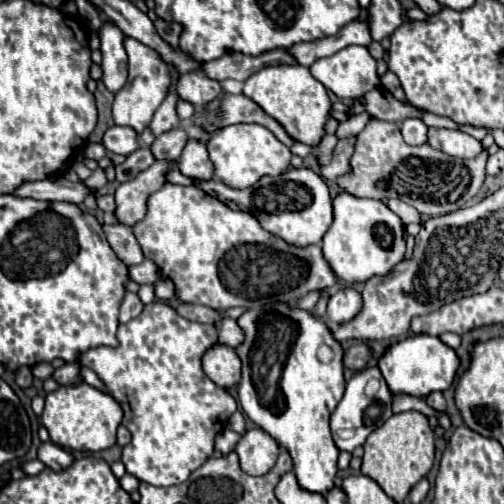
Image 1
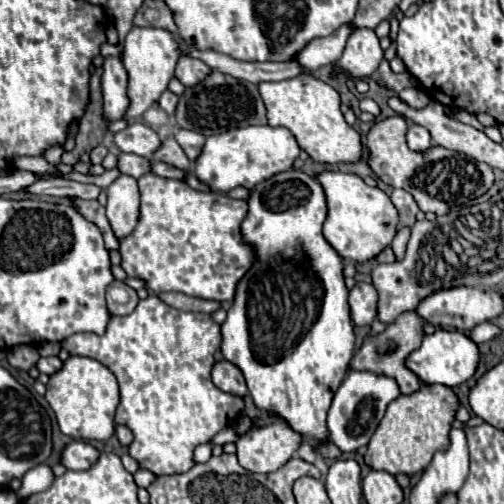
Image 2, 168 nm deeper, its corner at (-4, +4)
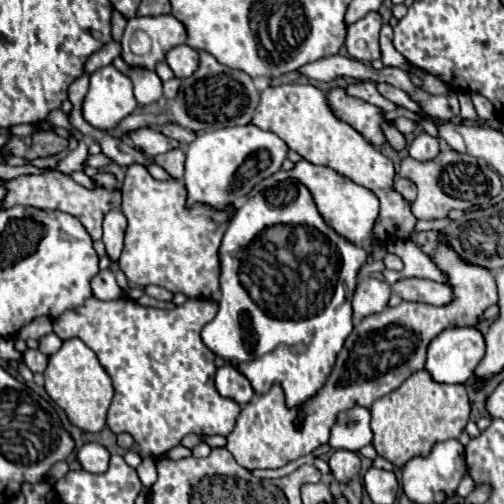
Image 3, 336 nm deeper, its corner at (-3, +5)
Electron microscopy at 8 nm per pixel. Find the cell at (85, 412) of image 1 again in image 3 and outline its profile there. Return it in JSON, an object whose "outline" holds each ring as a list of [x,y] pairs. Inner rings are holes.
{"outline":[[[79,337],[63,341],[61,349],[49,355],[49,363],[47,369],[43,371],[43,377],[45,377],[45,391],[61,409],[65,409],[73,425],[91,433],[97,433],[105,427],[105,415],[113,399],[111,377],[101,367],[97,355]]]}

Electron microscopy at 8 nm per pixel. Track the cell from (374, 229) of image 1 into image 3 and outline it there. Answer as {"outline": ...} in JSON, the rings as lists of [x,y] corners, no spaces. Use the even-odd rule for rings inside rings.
{"outline":[[[299,161],[299,163],[295,163],[295,167],[291,171],[279,171],[275,175],[275,179],[289,179],[289,177],[301,181],[311,191],[321,217],[341,237],[345,237],[347,241],[351,241],[355,245],[361,245],[365,239],[373,237],[373,225],[379,215],[379,199],[369,189],[353,183],[351,179],[335,173],[329,167],[313,165],[309,161]]]}

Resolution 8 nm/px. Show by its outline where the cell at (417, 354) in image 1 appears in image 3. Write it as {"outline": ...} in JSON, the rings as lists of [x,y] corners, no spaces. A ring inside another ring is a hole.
{"outline":[[[455,327],[441,331],[429,345],[425,369],[437,383],[467,383],[473,377],[477,363],[485,355],[485,339],[475,327]]]}

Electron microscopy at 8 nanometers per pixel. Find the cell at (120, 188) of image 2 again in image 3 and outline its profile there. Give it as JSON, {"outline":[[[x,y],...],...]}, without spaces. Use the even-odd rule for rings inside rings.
{"outline":[[[109,211],[103,219],[103,237],[101,241],[105,243],[107,257],[111,259],[113,265],[117,265],[119,255],[123,251],[123,235],[127,229],[127,219],[121,211]]]}

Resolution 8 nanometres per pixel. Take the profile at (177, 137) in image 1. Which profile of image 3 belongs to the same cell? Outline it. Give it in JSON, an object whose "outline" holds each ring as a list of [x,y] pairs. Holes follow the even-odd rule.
{"outline":[[[173,149],[169,153],[163,153],[163,155],[157,155],[153,159],[159,167],[163,167],[173,179],[183,179],[183,163],[185,163],[185,153],[183,149]]]}

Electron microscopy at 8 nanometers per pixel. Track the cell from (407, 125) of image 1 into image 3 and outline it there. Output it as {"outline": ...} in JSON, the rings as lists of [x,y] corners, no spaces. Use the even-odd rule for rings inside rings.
{"outline":[[[421,133],[413,139],[413,143],[409,145],[409,155],[417,161],[431,161],[433,157],[439,155],[439,141],[427,133]]]}

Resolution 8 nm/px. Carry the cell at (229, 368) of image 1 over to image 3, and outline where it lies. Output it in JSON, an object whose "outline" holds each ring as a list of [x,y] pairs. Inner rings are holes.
{"outline":[[[223,365],[221,369],[217,369],[215,383],[217,383],[217,391],[223,397],[229,397],[239,405],[245,405],[255,397],[255,391],[249,379],[243,373],[239,373],[233,365]]]}

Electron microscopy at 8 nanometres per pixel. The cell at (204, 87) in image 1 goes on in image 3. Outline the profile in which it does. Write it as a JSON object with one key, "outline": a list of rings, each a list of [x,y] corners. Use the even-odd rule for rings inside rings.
{"outline":[[[183,43],[183,45],[169,49],[169,53],[165,55],[165,61],[171,67],[171,71],[175,73],[175,77],[185,79],[185,77],[193,75],[195,69],[199,67],[199,53],[193,47]]]}

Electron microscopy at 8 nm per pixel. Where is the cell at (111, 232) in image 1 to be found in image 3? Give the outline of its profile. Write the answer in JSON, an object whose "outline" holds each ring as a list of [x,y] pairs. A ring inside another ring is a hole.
{"outline":[[[45,171],[39,175],[21,175],[15,179],[9,179],[3,183],[3,187],[7,189],[1,207],[9,209],[15,205],[23,205],[23,207],[37,207],[37,209],[51,209],[51,211],[63,211],[69,213],[73,217],[77,217],[85,231],[91,235],[91,239],[101,239],[101,221],[105,217],[105,209],[113,209],[113,205],[121,205],[121,193],[119,189],[107,189],[107,187],[93,187],[93,189],[85,189],[83,185],[75,183],[71,179],[71,175],[59,173],[59,171]]]}

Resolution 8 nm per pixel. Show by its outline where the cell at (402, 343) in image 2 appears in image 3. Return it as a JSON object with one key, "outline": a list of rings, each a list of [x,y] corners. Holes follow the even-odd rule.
{"outline":[[[419,231],[415,237],[417,247],[447,275],[447,285],[453,289],[453,301],[449,305],[425,305],[415,301],[401,301],[397,307],[385,307],[381,313],[373,313],[361,319],[351,335],[345,339],[329,381],[309,401],[289,409],[285,405],[285,393],[281,385],[273,385],[269,393],[255,395],[235,421],[227,439],[227,451],[233,459],[253,469],[277,469],[303,455],[313,453],[329,441],[331,427],[337,421],[337,413],[351,409],[353,405],[371,407],[373,401],[395,391],[411,373],[425,367],[425,353],[433,337],[449,327],[479,327],[479,317],[487,307],[497,303],[495,275],[481,265],[465,261],[455,253],[441,231]]]}

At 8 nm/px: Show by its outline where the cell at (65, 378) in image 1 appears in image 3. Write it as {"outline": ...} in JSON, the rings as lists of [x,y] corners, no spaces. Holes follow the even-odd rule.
{"outline":[[[27,349],[23,353],[23,359],[27,363],[27,367],[33,371],[33,373],[43,373],[45,367],[47,367],[47,355],[43,355],[41,351],[35,351],[35,349]]]}

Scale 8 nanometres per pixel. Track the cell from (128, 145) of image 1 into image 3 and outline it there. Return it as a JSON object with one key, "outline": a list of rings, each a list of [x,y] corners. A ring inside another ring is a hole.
{"outline":[[[139,129],[139,131],[133,131],[133,133],[129,135],[129,139],[131,139],[131,143],[133,143],[135,147],[143,149],[143,151],[145,151],[147,155],[151,155],[151,157],[181,147],[179,141],[165,137],[165,135],[161,135],[159,131],[155,131],[155,129]]]}

